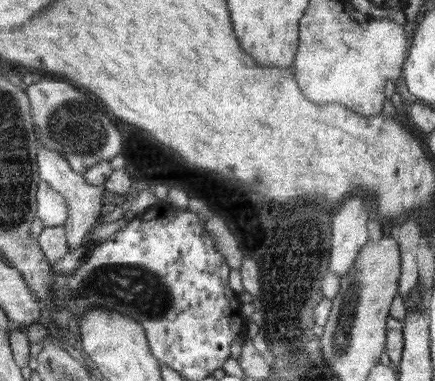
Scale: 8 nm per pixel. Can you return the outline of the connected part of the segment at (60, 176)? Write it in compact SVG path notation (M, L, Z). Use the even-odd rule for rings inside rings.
M36 139L38 145L38 168L40 177L51 184L61 195L68 199L68 208L70 209L70 218L63 226L67 235L68 247L70 251L78 250L85 239L85 235L93 227L93 223L101 217L101 207L103 207L103 197L107 197L107 189L103 186L95 186L87 183L84 174L76 172L68 159L61 155L61 152L50 150L42 142L42 139Z

